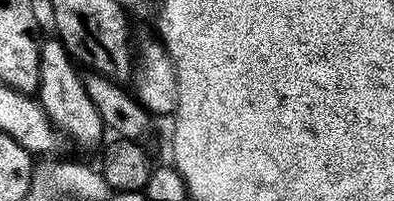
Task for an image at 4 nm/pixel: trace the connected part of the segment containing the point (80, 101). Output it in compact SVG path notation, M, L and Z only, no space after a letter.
M51 36L40 48L40 86L37 98L57 131L65 133L81 146L93 146L105 134L105 127L95 104L87 95L84 77L61 40Z

